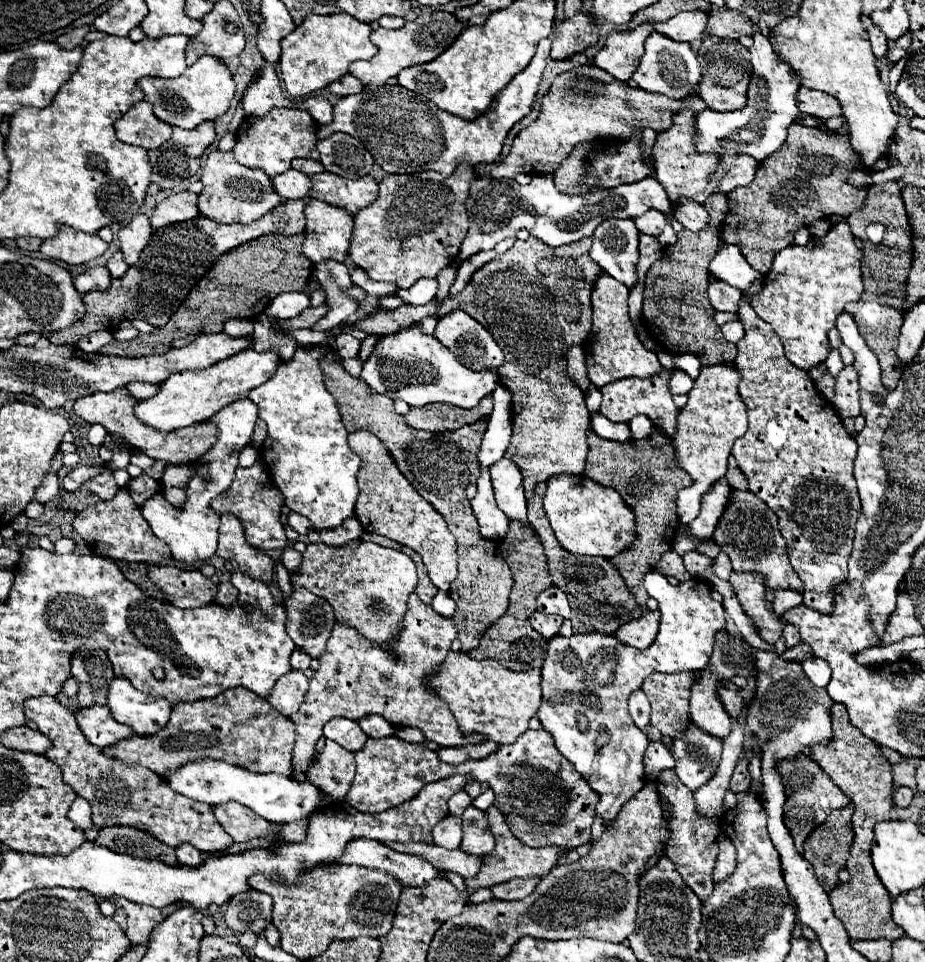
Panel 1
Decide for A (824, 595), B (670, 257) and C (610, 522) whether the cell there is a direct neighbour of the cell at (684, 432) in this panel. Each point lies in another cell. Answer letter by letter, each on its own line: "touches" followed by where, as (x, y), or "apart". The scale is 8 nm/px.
A: touches (743, 402)
B: touches (717, 364)
C: apart

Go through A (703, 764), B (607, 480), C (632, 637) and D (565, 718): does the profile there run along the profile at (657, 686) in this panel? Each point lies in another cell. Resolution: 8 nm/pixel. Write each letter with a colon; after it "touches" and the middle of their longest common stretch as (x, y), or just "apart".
A: touches (682, 731)
B: apart
C: apart
D: touches (667, 672)

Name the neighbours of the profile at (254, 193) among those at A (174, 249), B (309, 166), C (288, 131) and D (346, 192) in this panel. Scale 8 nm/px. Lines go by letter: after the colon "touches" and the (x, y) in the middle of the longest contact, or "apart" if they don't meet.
A: touches (240, 223)
B: apart
C: touches (249, 166)
D: apart

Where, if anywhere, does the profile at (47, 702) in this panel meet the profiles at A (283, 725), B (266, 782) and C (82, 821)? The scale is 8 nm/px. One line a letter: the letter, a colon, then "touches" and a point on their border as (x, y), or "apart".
A: touches (132, 763)
B: touches (185, 796)
C: touches (90, 808)

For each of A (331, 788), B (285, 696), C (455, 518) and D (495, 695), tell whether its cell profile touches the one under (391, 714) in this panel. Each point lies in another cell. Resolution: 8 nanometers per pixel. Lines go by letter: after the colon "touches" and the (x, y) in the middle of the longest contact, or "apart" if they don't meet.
A: touches (309, 764)
B: touches (303, 698)
C: touches (455, 626)
D: touches (447, 703)

